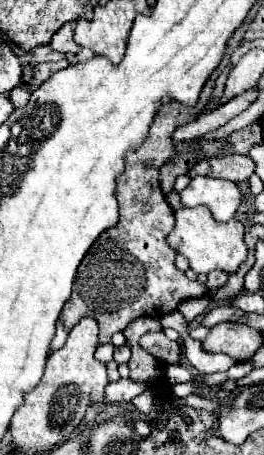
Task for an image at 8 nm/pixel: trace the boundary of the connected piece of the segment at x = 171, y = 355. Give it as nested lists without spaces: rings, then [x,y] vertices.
[[[163,332],[145,334],[139,340],[139,344],[143,344],[143,348],[147,352],[151,352],[153,356],[157,356],[159,360],[163,360],[167,364],[179,364],[179,360],[181,360],[181,344],[171,342]]]

